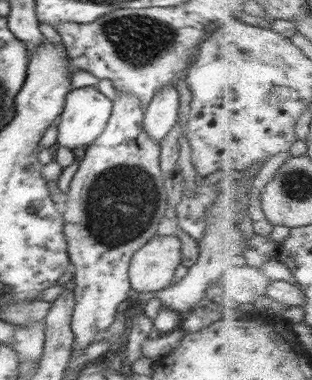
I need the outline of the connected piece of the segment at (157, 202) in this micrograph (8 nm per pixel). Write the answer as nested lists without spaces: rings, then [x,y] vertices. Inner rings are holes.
[[[116,90],[116,98],[112,102],[112,112],[106,129],[86,148],[84,160],[80,162],[78,172],[71,180],[68,200],[62,206],[64,237],[68,241],[67,253],[74,271],[75,284],[75,305],[71,320],[74,332],[72,360],[74,354],[78,356],[76,352],[86,350],[96,341],[100,332],[109,328],[121,304],[130,300],[128,292],[131,284],[128,272],[132,255],[156,235],[158,223],[167,210],[169,192],[165,189],[164,175],[159,166],[161,148],[146,135],[143,128],[145,109],[136,96],[122,90]]]

